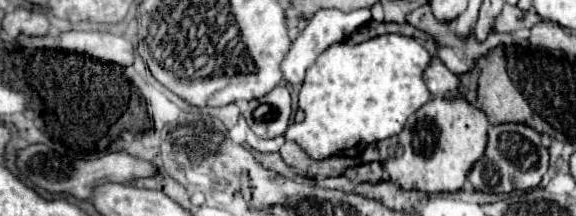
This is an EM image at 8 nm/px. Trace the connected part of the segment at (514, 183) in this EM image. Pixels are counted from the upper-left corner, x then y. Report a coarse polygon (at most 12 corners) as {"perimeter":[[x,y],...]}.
{"perimeter":[[490,125],[468,181],[484,193],[532,189],[548,169],[540,133]]}

